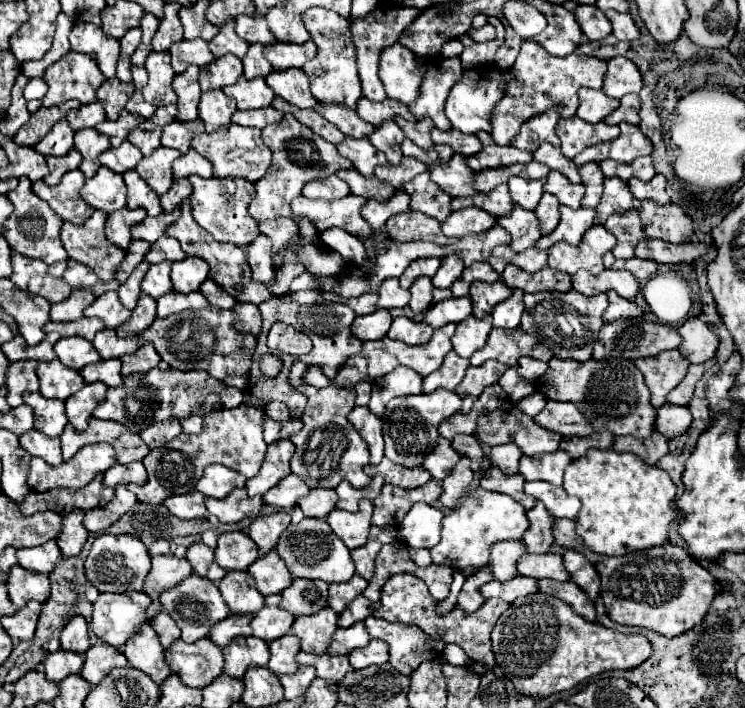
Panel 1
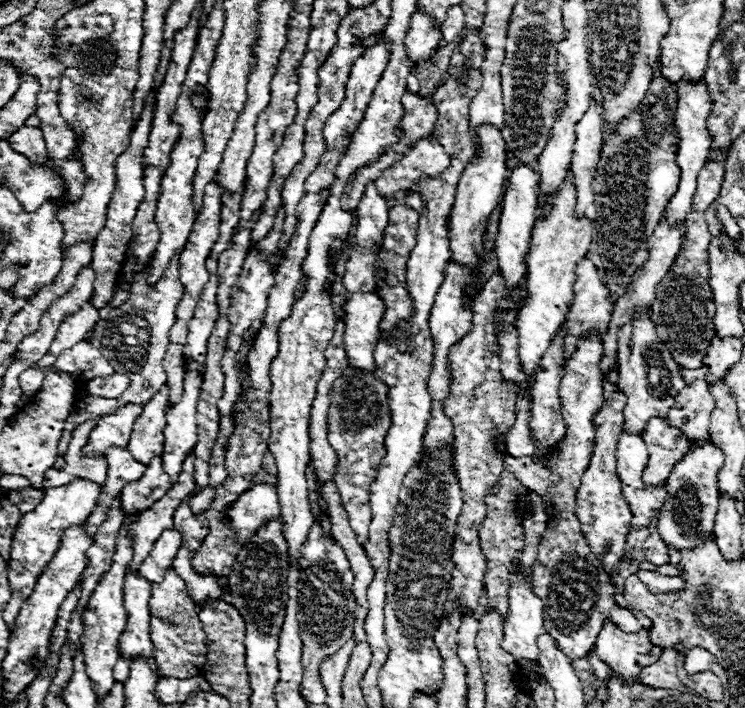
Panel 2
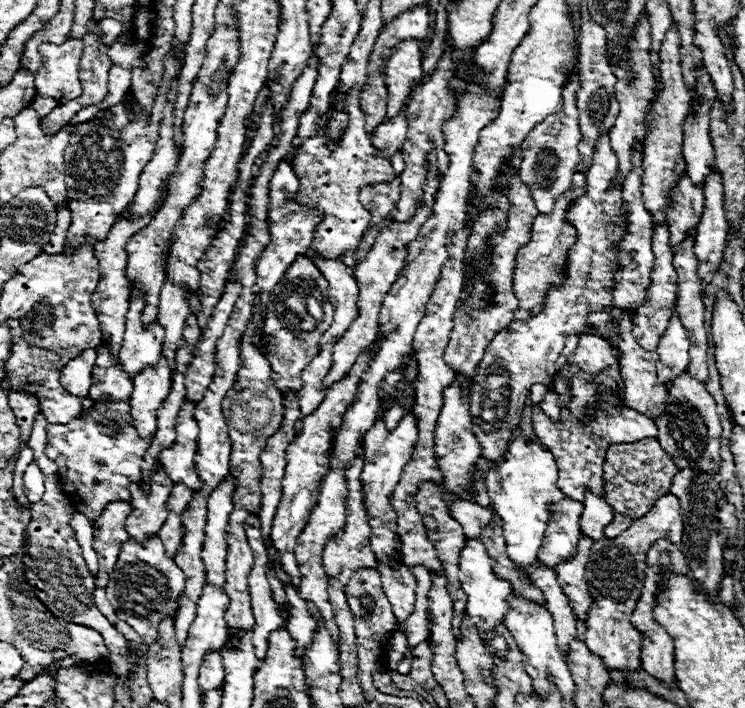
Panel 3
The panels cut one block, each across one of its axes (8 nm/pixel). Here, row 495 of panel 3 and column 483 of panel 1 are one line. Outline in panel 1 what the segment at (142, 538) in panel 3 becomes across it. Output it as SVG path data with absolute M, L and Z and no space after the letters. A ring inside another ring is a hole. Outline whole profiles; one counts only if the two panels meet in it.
M478 132L476 136L480 138L484 148L478 154L468 158L468 166L474 172L486 170L486 168L510 166L510 164L528 164L532 160L532 154L526 150L518 150L514 146L498 146L488 132Z

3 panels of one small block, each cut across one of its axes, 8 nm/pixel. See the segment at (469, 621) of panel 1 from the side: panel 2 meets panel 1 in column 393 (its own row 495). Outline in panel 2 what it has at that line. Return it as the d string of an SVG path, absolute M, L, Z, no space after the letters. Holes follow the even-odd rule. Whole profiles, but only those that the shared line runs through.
M612 370L610 378L604 380L604 406L594 418L596 446L590 458L590 466L584 472L582 484L576 494L576 516L580 520L588 546L592 548L592 552L596 552L596 558L600 558L602 564L612 564L612 568L604 568L610 574L612 588L616 588L612 578L616 574L618 560L622 560L624 556L624 544L626 544L626 536L630 532L630 520L632 520L632 512L622 496L620 478L616 474L616 446L624 428L624 414L622 414L624 406L626 406L626 396L618 388L618 370Z

